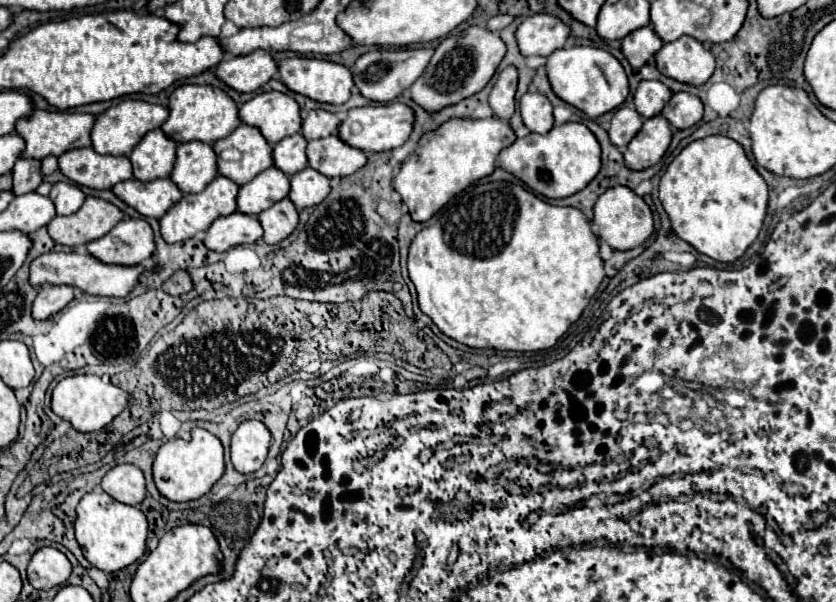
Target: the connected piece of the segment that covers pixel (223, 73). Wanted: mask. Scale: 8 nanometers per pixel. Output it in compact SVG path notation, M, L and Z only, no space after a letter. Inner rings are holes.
M255 50L245 56L225 58L215 74L237 92L255 92L279 74L279 64L267 50Z

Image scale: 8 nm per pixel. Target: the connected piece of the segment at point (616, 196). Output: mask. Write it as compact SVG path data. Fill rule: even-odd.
M613 186L611 190L605 190L599 200L593 206L593 224L599 234L599 238L609 244L613 250L631 250L639 244L643 244L651 232L653 232L653 216L649 206L641 196L637 196L627 186Z

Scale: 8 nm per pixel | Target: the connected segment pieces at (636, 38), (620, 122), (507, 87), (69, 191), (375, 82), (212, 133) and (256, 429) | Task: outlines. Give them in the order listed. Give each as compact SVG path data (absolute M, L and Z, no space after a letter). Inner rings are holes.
M651 26L639 28L621 40L621 50L633 68L645 66L649 58L653 58L661 50L661 46L663 40L655 34Z
M621 106L617 108L617 112L613 114L613 120L611 120L611 128L609 128L609 138L615 146L619 148L625 148L631 138L639 132L643 124L643 118L639 116L639 112L631 106Z
M507 66L501 70L491 94L489 94L489 106L493 108L495 116L509 120L515 112L515 92L517 92L519 72L515 66Z
M57 182L53 186L49 198L53 200L59 216L69 216L69 214L77 212L81 208L81 204L85 202L85 194L81 192L81 188L75 184L65 184L65 182Z
M399 48L399 50L371 50L363 56L357 58L357 62L353 64L351 72L353 72L353 80L359 88L359 92L375 102L391 102L395 100L403 90L407 90L427 68L431 56L433 56L433 48Z
M185 84L185 86L175 88L175 92L171 94L171 98L169 98L169 118L163 122L161 130L179 144L191 142L191 140L215 144L217 140L227 138L241 124L243 122L239 118L237 102L227 92L223 92L217 86Z
M243 420L231 436L231 462L237 472L251 474L267 458L271 434L259 420Z

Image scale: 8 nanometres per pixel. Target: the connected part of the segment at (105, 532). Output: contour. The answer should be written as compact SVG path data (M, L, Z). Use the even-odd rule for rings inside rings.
M89 492L77 504L75 538L83 550L83 556L91 566L103 572L117 572L145 554L147 540L147 520L137 506L127 506L113 500L105 492Z

